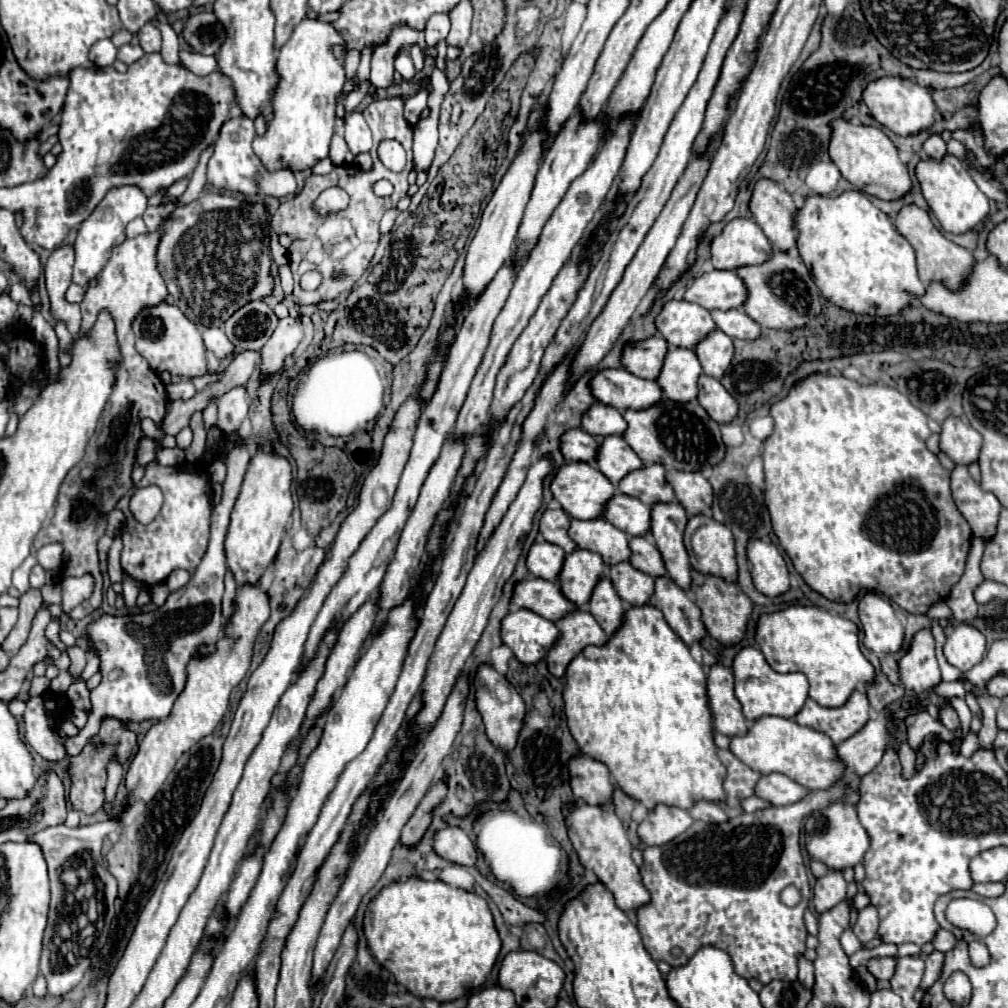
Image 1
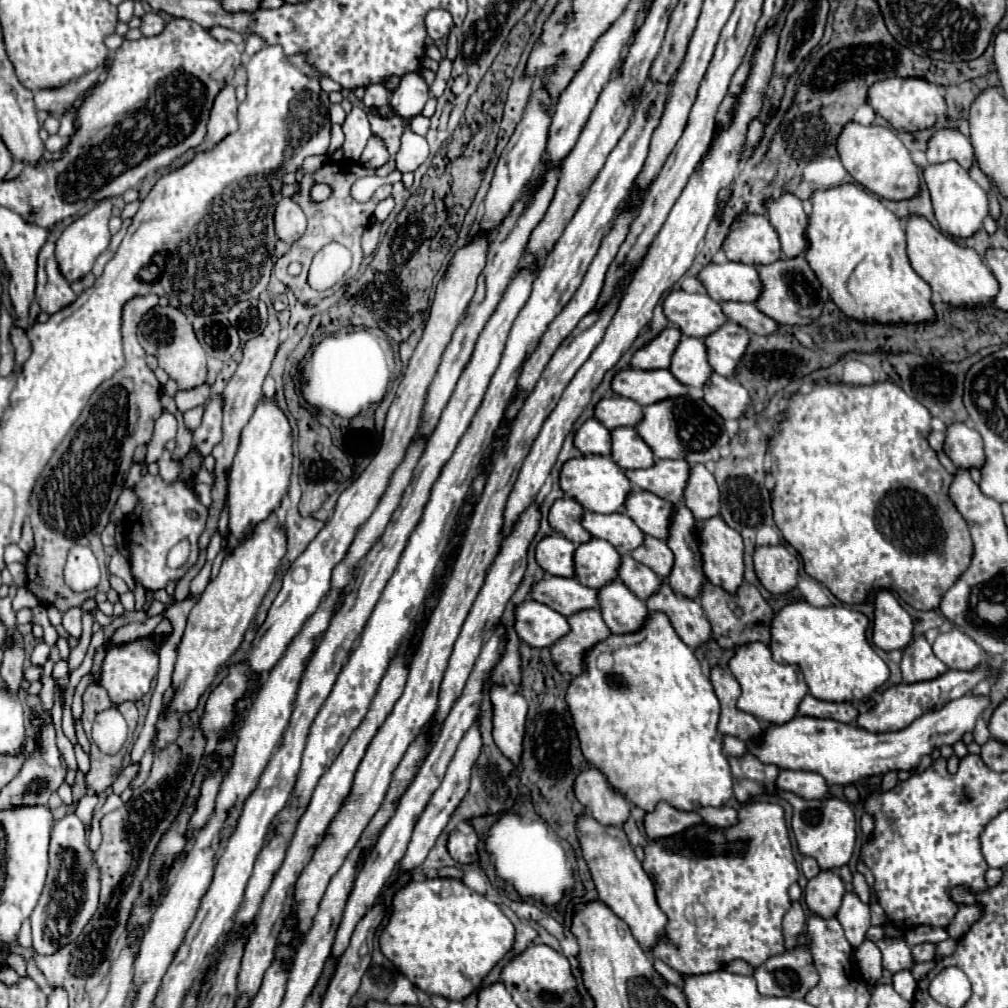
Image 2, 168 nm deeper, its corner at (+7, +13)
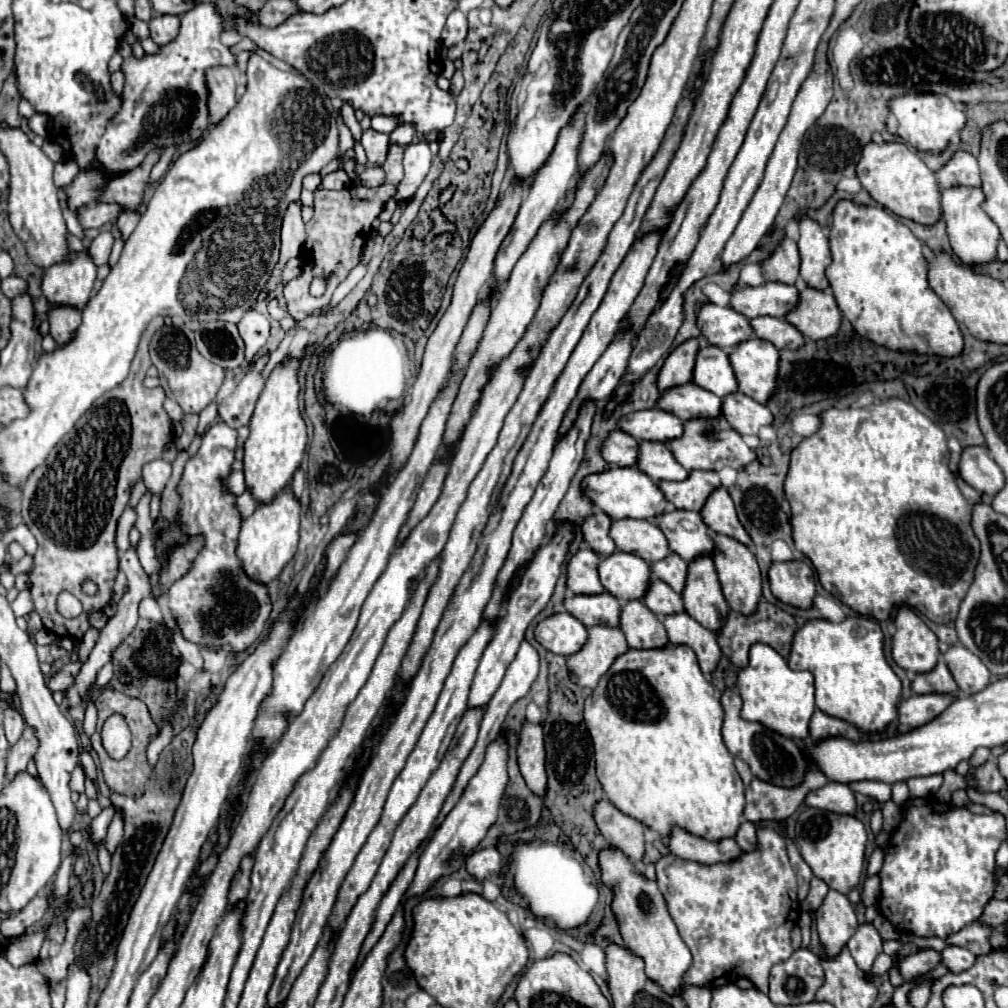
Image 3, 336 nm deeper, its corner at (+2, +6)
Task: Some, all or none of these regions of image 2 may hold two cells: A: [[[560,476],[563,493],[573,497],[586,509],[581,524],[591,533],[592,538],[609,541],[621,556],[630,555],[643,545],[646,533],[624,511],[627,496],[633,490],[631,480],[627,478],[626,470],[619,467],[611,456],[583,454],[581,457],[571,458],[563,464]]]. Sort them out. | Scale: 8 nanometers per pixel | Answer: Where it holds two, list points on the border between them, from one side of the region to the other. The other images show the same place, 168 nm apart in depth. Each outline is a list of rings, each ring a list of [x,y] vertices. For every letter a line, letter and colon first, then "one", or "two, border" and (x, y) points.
A: two, border (586, 510), (600, 513), (623, 511)

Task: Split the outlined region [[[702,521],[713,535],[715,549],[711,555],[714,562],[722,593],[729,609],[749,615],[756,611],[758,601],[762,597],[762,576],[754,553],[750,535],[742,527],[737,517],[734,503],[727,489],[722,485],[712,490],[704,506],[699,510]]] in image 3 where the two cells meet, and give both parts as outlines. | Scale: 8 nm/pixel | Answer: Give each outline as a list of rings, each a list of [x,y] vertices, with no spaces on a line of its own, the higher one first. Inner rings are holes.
[[[722,485],[719,486],[719,489],[712,490],[712,493],[708,495],[699,514],[704,524],[709,528],[710,534],[725,534],[749,548],[753,547],[750,535],[739,522],[732,498]]]
[[[713,534],[713,540],[715,542],[715,549],[711,557],[729,609],[745,615],[753,614],[756,611],[760,597],[763,595],[763,579],[752,548],[725,534]]]

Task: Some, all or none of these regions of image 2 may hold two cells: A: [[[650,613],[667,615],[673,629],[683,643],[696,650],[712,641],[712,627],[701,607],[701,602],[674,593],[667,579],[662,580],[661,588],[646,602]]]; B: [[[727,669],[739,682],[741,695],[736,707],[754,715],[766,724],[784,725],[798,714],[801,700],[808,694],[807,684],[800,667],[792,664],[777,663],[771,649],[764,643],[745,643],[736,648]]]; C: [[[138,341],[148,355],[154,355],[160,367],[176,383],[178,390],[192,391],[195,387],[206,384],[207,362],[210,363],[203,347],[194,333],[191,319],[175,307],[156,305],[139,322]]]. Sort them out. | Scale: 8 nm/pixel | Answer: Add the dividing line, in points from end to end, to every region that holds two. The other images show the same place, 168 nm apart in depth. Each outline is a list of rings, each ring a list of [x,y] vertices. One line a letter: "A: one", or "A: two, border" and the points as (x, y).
A: one
B: one
C: one

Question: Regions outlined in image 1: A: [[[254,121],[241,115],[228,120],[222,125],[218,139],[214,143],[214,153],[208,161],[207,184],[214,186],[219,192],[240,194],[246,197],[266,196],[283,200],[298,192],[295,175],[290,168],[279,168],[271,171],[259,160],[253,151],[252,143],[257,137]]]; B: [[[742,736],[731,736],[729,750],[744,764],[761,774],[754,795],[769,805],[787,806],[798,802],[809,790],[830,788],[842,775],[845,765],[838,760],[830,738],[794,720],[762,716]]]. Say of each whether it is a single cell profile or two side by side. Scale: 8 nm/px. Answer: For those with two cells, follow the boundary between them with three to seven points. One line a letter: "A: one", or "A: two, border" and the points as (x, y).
A: one
B: two, border (761, 775), (772, 771), (783, 773), (808, 790)

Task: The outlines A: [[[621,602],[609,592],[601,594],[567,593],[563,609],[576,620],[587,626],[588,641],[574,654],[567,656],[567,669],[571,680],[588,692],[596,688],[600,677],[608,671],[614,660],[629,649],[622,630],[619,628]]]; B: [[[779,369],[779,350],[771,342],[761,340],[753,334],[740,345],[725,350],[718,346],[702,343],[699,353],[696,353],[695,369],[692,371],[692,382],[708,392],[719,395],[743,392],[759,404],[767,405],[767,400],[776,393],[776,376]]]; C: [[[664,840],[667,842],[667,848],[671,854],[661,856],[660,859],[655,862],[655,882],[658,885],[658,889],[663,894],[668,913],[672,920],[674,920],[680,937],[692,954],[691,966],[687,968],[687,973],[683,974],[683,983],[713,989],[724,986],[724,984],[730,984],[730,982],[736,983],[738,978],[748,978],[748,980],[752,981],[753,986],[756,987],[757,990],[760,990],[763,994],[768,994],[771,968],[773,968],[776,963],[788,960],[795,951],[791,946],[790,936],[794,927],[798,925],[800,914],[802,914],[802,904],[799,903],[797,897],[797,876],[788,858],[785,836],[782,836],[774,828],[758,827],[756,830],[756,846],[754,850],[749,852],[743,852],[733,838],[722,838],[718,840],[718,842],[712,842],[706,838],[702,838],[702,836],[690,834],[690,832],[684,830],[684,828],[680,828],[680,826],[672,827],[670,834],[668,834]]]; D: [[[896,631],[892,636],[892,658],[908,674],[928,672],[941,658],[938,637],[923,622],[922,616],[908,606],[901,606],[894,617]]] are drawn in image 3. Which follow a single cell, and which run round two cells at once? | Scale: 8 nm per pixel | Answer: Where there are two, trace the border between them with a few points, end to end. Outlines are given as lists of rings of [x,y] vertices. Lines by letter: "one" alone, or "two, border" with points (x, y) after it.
A: two, border (587, 627), (589, 625), (618, 627)
B: two, border (728, 350), (727, 358), (734, 370), (739, 390)
C: two, border (742, 850), (732, 859), (713, 863), (683, 859), (671, 854)
D: one

